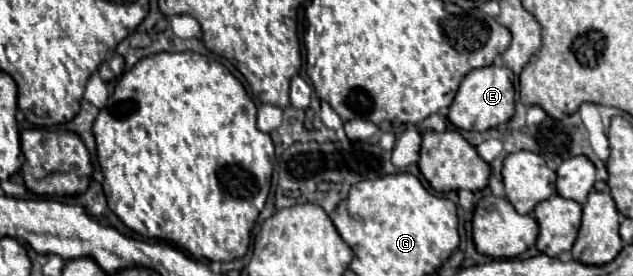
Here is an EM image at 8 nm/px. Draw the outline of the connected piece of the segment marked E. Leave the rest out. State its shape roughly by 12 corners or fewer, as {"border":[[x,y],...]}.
{"border":[[508,67],[470,71],[448,121],[486,131],[514,115]]}

